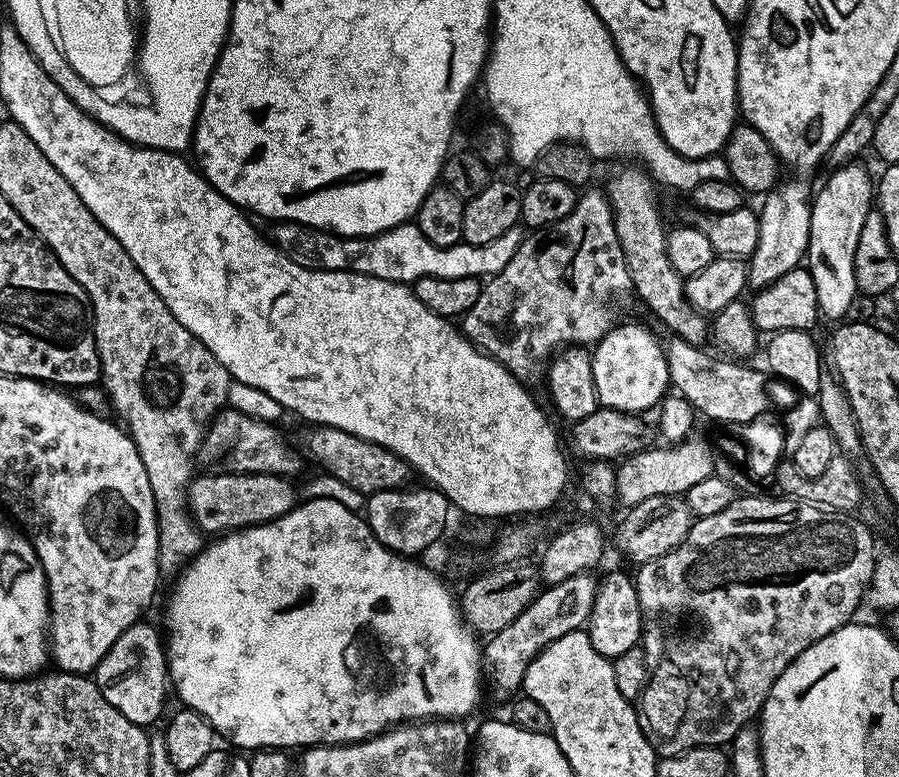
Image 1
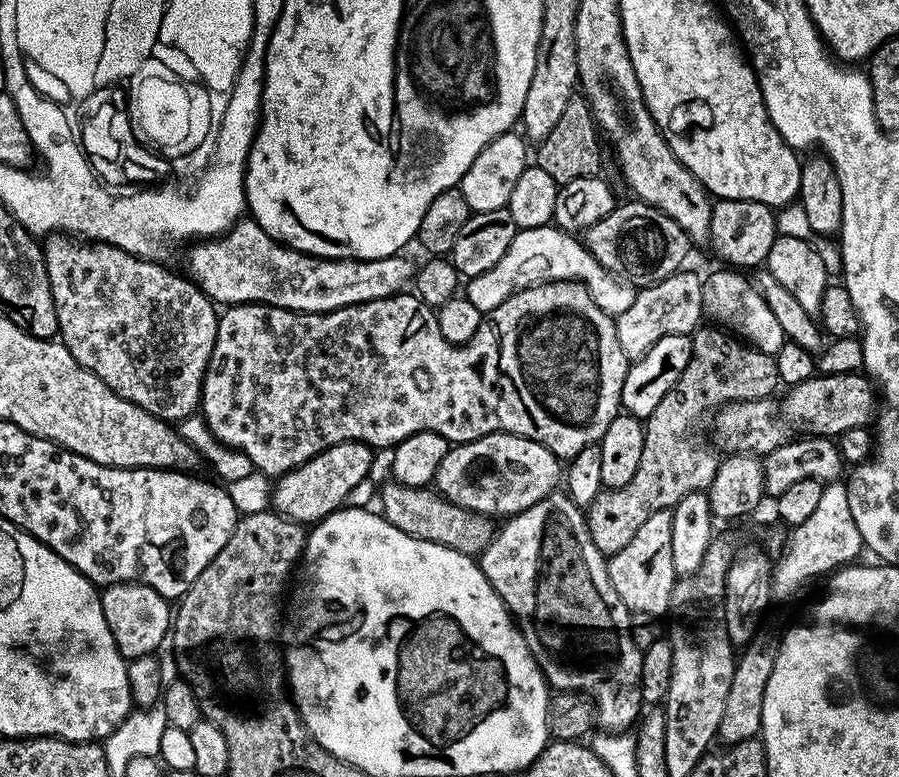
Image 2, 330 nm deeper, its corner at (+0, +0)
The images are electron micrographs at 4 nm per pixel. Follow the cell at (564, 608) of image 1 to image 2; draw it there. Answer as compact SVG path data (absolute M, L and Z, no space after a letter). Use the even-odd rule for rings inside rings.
M671 511L650 514L646 523L638 529L638 534L630 538L627 546L622 546L618 554L607 557L608 573L618 598L628 608L629 613L641 612L651 616L663 617L663 612L671 609L671 592L677 582L674 570L674 550L670 543L672 537Z

